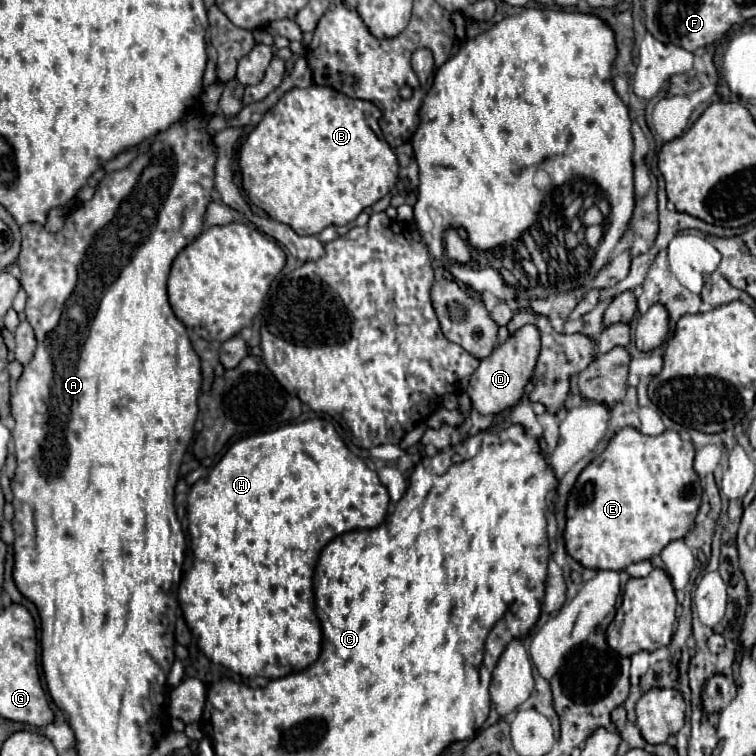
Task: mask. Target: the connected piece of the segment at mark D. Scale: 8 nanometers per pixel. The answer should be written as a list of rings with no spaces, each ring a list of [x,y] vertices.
[[[525,325],[515,335],[511,335],[507,343],[495,347],[495,351],[489,357],[481,359],[481,365],[471,375],[469,389],[467,389],[473,411],[477,411],[479,415],[499,415],[505,409],[515,407],[523,399],[527,383],[531,383],[535,375],[539,349],[541,343],[539,343],[537,327]]]

